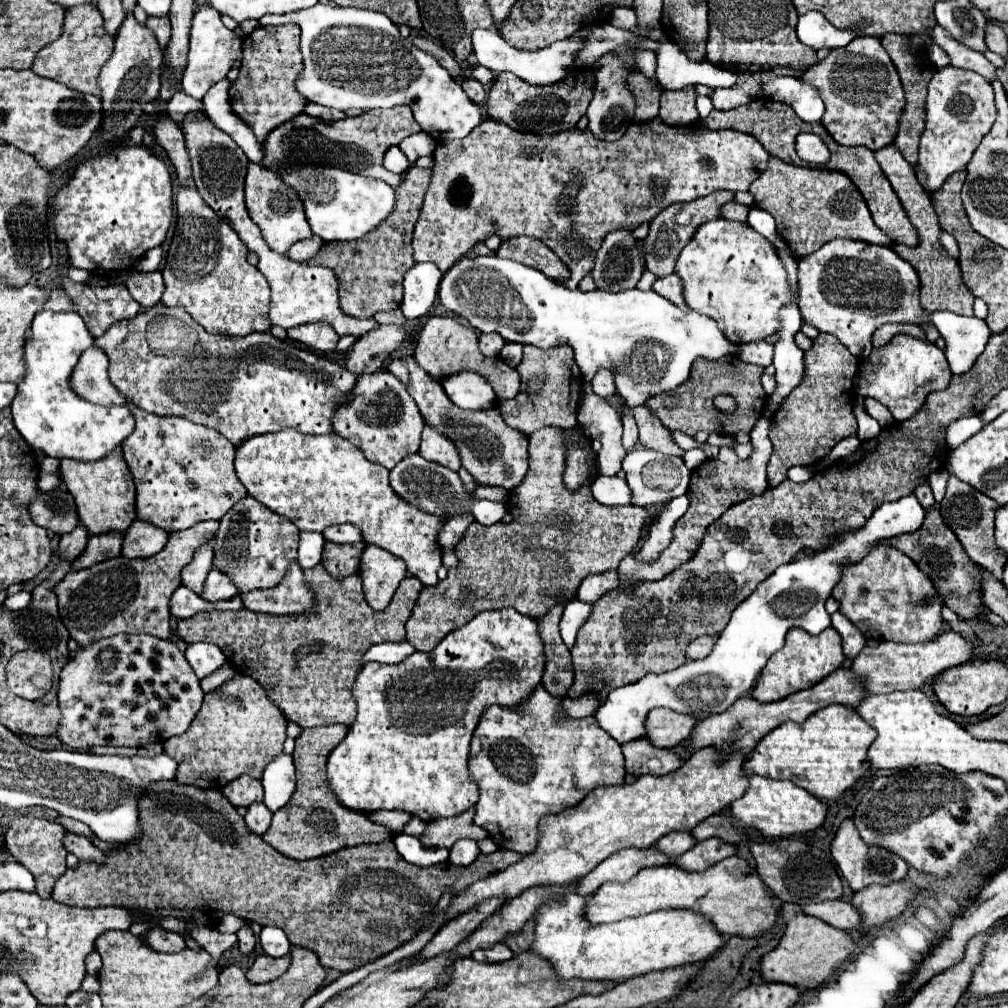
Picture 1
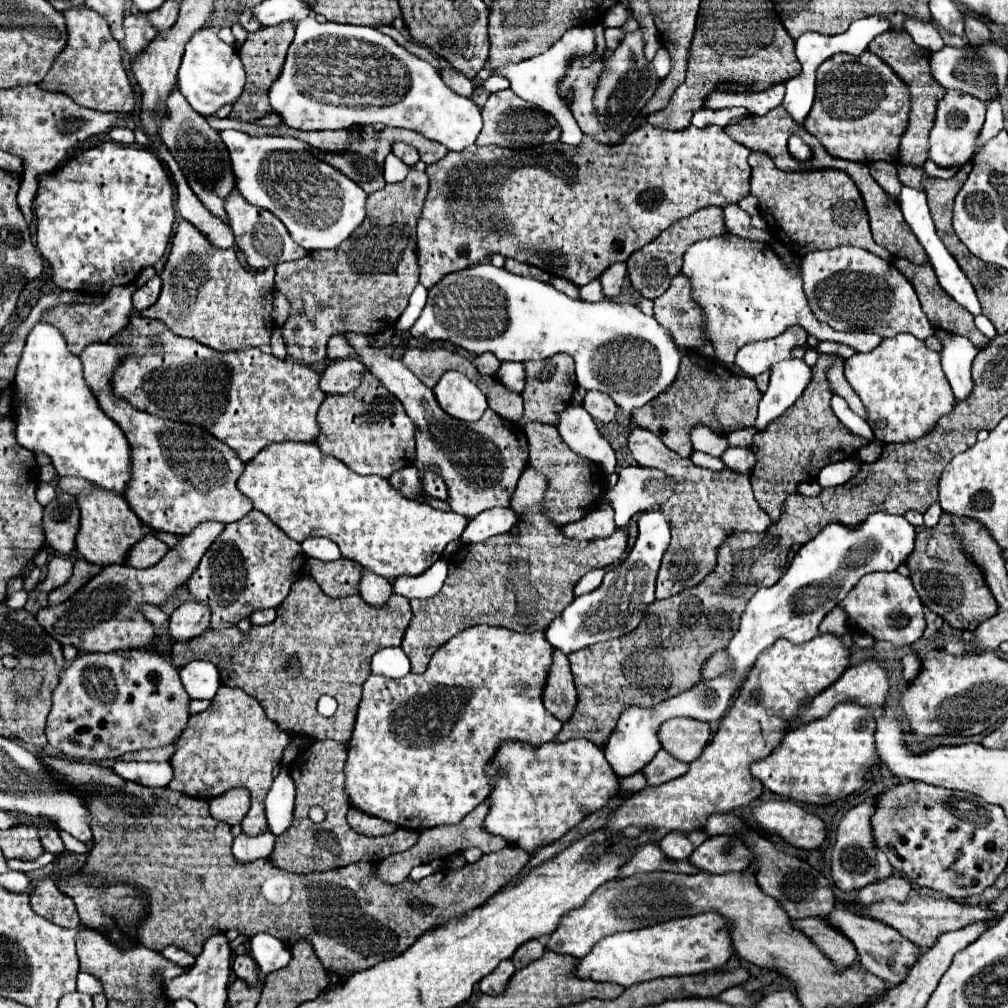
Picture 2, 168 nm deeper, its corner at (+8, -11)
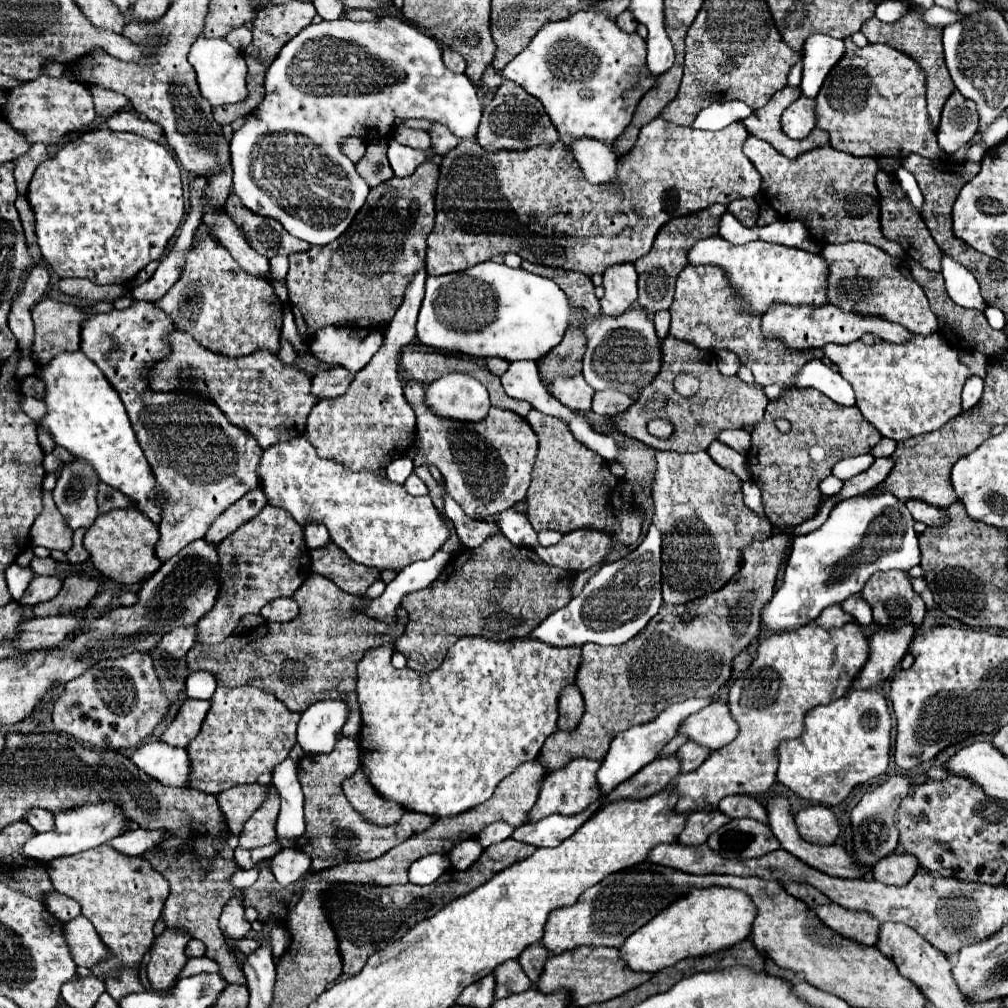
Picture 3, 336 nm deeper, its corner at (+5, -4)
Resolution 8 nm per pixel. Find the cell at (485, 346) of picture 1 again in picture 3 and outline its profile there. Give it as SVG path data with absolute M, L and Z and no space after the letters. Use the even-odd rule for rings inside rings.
M489 357L489 359L487 359L487 369L489 369L491 373L499 375L499 377L507 371L507 367L509 367L509 363L507 363L505 359L499 359L499 357Z

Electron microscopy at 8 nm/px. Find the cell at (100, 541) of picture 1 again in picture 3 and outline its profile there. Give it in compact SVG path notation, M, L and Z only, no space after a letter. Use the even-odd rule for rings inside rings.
M69 575L63 583L63 589L57 597L43 601L33 607L35 617L47 617L57 613L77 613L83 605L89 605L89 601L95 597L99 589L99 579L89 575Z

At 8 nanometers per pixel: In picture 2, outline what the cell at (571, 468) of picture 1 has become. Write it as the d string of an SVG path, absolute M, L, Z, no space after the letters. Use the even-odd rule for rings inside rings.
M528 422L524 426L524 432L528 438L528 448L530 448L528 464L536 472L540 472L548 482L548 488L544 492L544 502L542 502L544 508L542 510L558 528L562 528L570 522L582 520L588 512L592 512L598 506L598 500L608 490L606 474L600 470L598 464L592 464L590 460L576 456L576 452L572 452L564 444L564 440L560 440L556 426L542 424L542 422Z

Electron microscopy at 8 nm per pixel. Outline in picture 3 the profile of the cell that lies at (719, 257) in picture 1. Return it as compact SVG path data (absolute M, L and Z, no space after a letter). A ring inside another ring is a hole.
M715 235L699 239L689 255L691 265L717 265L725 271L735 297L741 301L741 309L749 315L763 315L773 303L785 305L827 305L827 263L821 255L783 247L765 241L751 241L747 245L731 245L727 239Z

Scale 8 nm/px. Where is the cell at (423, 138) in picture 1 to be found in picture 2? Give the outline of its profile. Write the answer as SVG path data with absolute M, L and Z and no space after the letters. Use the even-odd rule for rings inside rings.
M396 142L392 146L392 154L396 154L404 164L408 166L414 166L420 158L418 158L418 150L412 146L412 144L406 144L406 142Z

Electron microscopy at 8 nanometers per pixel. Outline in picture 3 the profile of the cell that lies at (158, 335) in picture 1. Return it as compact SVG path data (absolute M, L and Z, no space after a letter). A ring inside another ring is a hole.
M171 331L169 335L171 353L153 363L147 381L149 389L157 393L191 391L215 407L239 429L247 431L257 443L267 449L269 445L293 439L305 431L307 417L319 401L311 395L311 377L305 369L285 365L271 351L255 351L247 357L219 357L209 349L203 349L191 335L183 331Z

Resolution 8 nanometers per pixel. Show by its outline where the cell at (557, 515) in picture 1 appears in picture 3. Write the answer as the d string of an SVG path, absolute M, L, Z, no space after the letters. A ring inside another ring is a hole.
M495 533L493 537L487 537L481 547L455 553L447 563L445 573L431 587L403 597L401 605L409 613L409 623L403 637L395 643L395 649L407 657L407 667L415 669L417 673L429 673L439 667L447 649L463 635L481 635L495 641L505 641L509 637L527 637L545 617L569 603L569 585L575 575L577 573L567 573L539 561L535 551L529 551L529 547L511 545L503 533Z

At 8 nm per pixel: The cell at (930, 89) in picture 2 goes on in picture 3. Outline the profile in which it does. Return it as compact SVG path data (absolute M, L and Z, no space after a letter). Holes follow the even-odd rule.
M911 7L907 11L907 15L897 21L897 23L891 23L891 25L885 25L881 21L877 21L875 17L865 21L863 27L861 27L861 33L869 39L869 43L885 43L897 51L903 51L905 55L911 55L921 71L925 73L927 77L927 111L929 111L929 121L931 121L931 129L937 129L939 125L939 115L941 115L941 109L947 101L947 97L953 93L955 85L949 77L949 71L945 67L945 61L943 61L943 45L941 45L941 29L935 29L935 27L929 27L921 21L921 7Z

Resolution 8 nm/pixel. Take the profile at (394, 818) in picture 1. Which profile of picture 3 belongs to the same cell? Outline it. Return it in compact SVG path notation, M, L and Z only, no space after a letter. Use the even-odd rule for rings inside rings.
M359 769L353 777L343 781L343 791L353 809L375 825L395 825L403 815L403 807L379 797L371 783L367 781L367 773Z

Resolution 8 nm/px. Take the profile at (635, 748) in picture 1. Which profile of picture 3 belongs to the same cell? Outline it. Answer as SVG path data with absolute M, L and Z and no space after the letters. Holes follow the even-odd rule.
M687 741L687 743L675 753L677 759L679 759L679 763L681 763L681 773L689 773L689 771L697 769L697 767L707 759L709 753L711 753L711 751L703 749L701 745L697 745L697 743L693 743L693 741Z

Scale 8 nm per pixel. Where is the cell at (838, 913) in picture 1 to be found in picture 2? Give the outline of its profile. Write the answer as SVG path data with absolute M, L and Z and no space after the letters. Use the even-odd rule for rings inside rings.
M834 908L832 914L828 916L828 920L830 920L830 924L834 924L834 928L838 928L844 936L848 936L852 940L852 944L856 946L856 950L860 954L860 964L864 968L868 968L868 972L886 980L890 986L900 984L908 976L908 972L916 964L916 960L922 956L922 950L916 944L912 944L910 940L906 940L892 926L886 926L884 922L878 922L872 918L864 918L848 908Z

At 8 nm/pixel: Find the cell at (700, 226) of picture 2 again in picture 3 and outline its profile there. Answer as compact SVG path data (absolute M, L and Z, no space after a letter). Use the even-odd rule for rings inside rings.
M701 211L695 215L685 215L671 219L665 223L653 243L653 249L643 255L639 261L635 261L635 269L639 273L639 303L647 313L655 313L657 309L669 309L673 301L673 291L675 291L675 279L681 273L681 269L687 265L687 251L697 239L711 237L719 233L719 219L713 217L709 211Z

